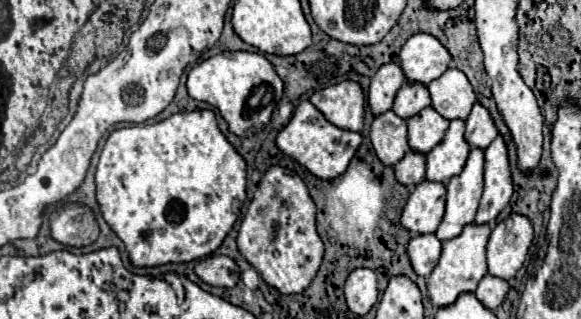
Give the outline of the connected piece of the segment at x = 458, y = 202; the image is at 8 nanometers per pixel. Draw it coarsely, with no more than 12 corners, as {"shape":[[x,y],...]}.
{"shape":[[474,147],[446,189],[440,241],[474,221],[484,185],[484,151]]}

